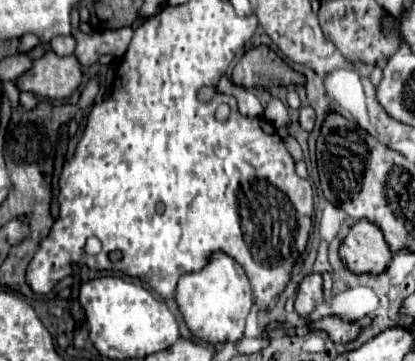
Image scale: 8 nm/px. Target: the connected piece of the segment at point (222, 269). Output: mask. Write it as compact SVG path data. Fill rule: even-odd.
M212 252L202 270L180 276L176 302L190 332L200 340L210 344L238 342L242 338L244 322L252 306L252 288L240 262L224 252Z

